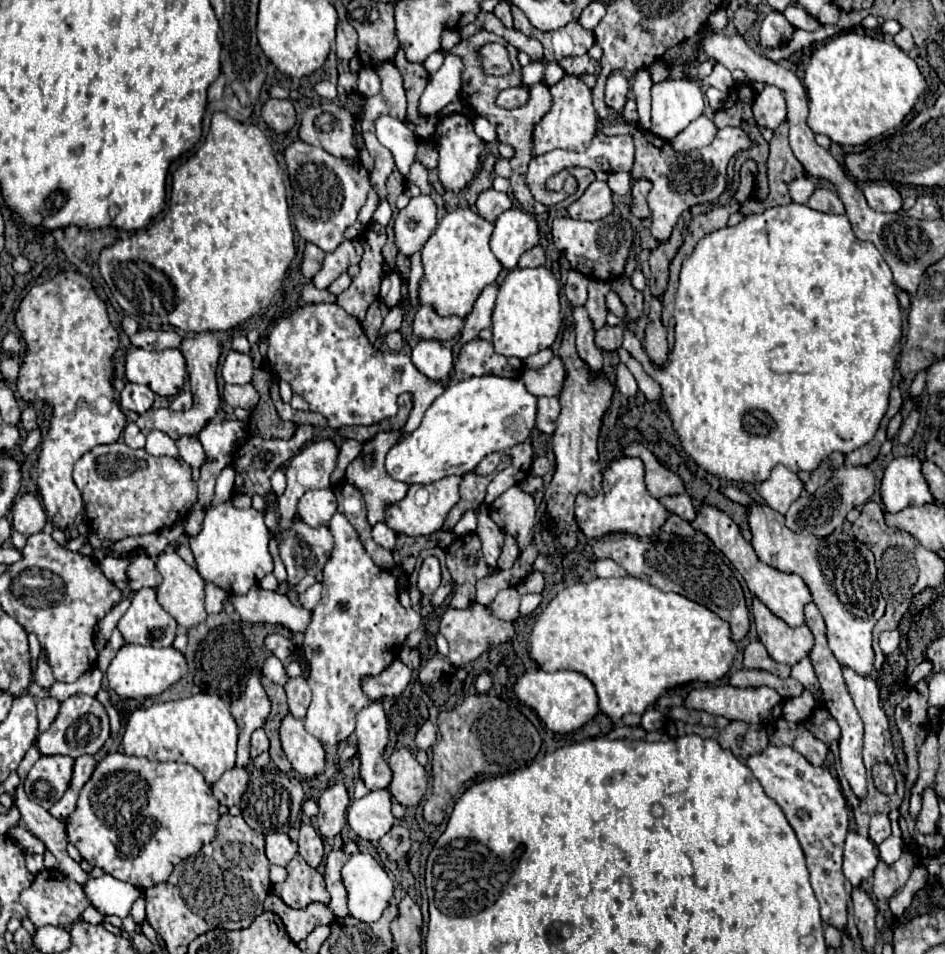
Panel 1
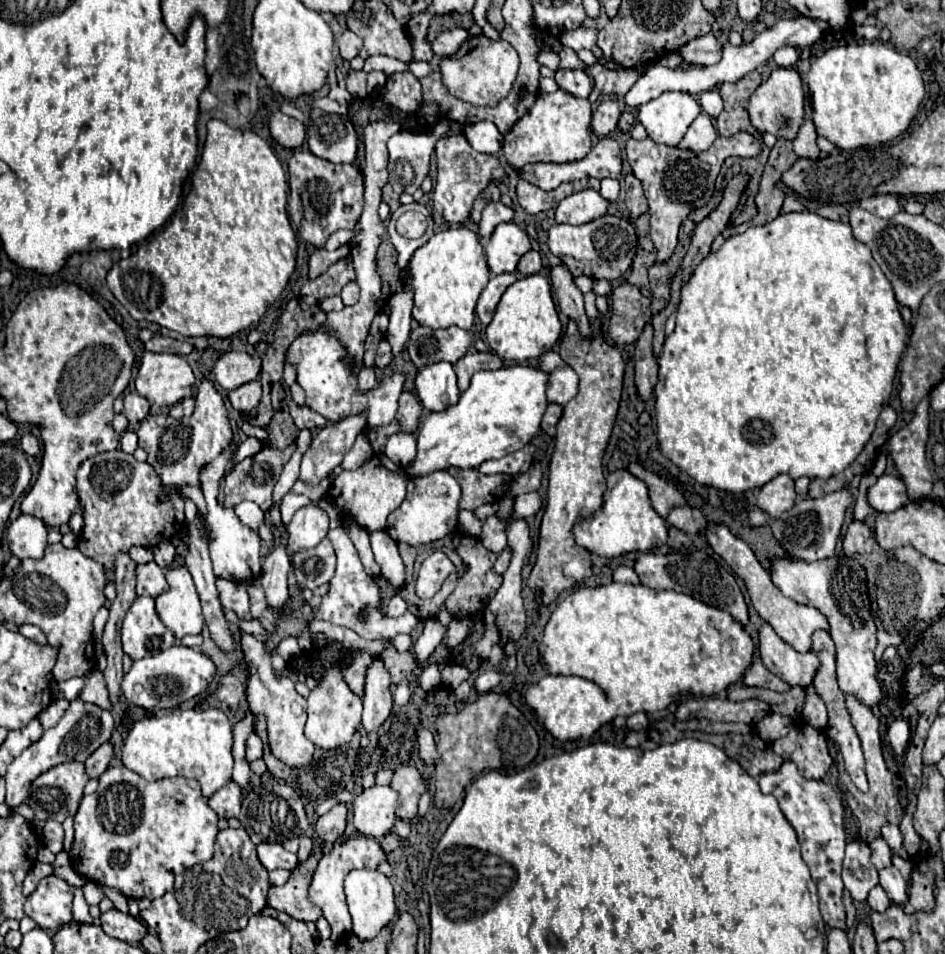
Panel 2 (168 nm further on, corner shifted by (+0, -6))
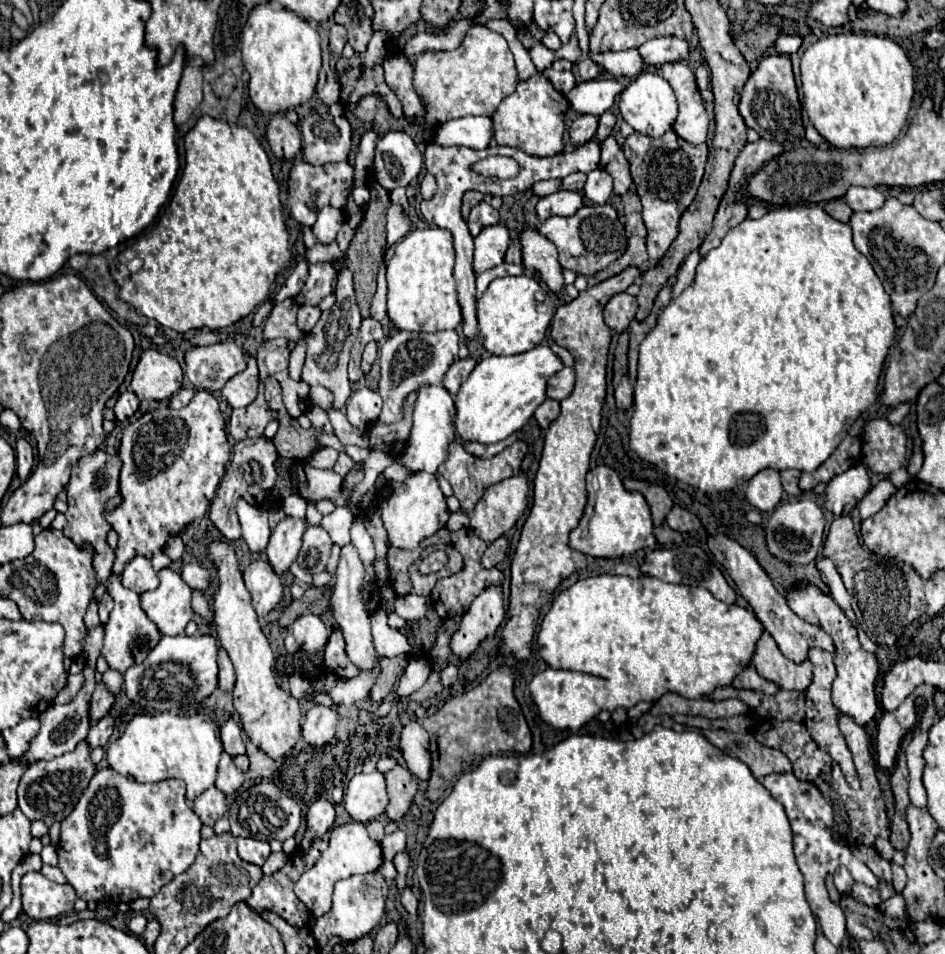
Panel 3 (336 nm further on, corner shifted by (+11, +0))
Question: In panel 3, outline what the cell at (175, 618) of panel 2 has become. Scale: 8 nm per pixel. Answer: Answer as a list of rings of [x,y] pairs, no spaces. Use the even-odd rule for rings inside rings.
[[[173,568],[159,570],[159,588],[141,594],[141,608],[155,622],[161,634],[177,636],[193,618],[191,588]]]

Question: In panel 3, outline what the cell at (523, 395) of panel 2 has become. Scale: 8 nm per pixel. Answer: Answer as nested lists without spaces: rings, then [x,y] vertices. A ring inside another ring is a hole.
[[[543,344],[523,354],[489,356],[481,360],[455,396],[457,416],[453,424],[461,440],[493,444],[523,428],[523,424],[533,416],[535,408],[547,398],[547,380],[561,368],[561,358],[555,356],[555,352]]]

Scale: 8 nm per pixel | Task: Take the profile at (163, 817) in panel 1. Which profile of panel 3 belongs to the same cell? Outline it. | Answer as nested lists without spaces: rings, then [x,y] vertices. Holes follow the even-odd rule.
[[[101,768],[91,778],[89,788],[73,812],[61,822],[61,842],[57,848],[59,868],[77,896],[85,902],[121,904],[137,898],[153,898],[161,886],[185,872],[197,852],[201,840],[201,820],[185,800],[185,784],[181,780],[161,780],[157,784],[141,784],[117,774],[111,768]]]

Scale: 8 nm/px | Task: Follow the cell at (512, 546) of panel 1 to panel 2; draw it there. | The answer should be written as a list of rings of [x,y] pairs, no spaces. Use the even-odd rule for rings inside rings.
[[[504,548],[504,550],[498,554],[498,560],[496,560],[496,564],[494,564],[494,570],[496,570],[498,574],[504,574],[506,568],[508,568],[508,564],[510,564],[510,558],[512,558],[512,550],[510,550],[510,548]]]

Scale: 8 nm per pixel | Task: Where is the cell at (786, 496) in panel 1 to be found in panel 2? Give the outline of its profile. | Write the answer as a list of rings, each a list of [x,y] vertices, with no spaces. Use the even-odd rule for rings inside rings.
[[[778,474],[768,484],[762,486],[756,506],[768,512],[772,518],[780,518],[786,510],[794,506],[794,500],[796,500],[794,480],[788,474]]]

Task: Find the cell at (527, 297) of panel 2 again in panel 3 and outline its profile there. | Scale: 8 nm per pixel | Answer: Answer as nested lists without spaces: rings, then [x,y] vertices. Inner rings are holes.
[[[531,276],[495,278],[477,300],[479,338],[489,354],[521,354],[535,348],[550,327],[554,306],[548,293]]]

